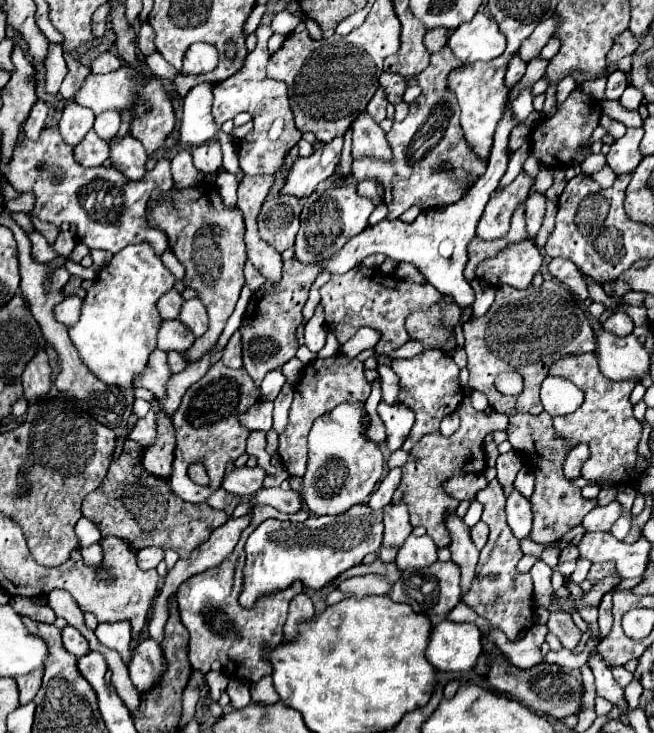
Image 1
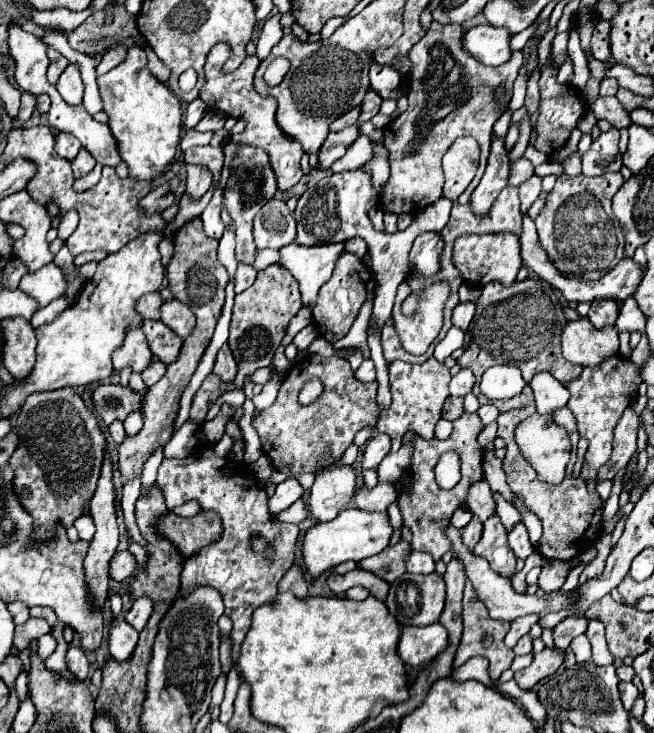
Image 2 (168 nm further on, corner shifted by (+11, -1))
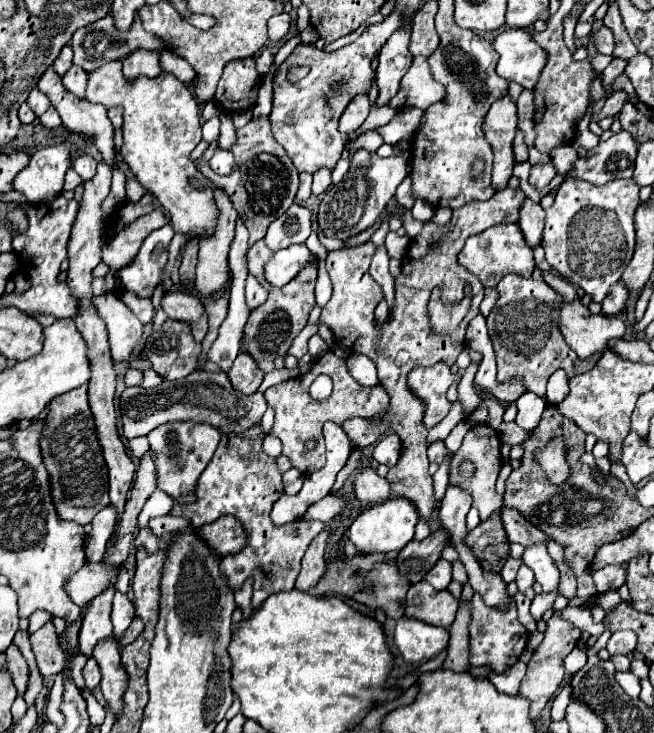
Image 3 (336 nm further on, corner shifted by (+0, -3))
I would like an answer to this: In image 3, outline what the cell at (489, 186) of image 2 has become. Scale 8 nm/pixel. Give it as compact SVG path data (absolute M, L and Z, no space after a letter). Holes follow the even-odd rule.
M510 95L492 103L488 117L484 119L484 137L490 141L494 151L494 169L492 169L492 185L496 189L504 189L514 169L514 153L512 139L516 135L516 103Z

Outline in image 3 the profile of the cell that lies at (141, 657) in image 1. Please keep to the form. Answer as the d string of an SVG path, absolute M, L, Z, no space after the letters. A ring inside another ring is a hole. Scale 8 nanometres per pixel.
M116 591L112 599L112 623L114 623L114 635L120 637L128 629L128 625L134 619L134 605L126 593Z

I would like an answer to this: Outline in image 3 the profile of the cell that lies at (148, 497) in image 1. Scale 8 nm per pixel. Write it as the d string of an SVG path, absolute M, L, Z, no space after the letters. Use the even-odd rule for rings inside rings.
M224 515L218 521L208 523L208 525L200 527L200 529L196 529L196 531L200 531L198 535L220 557L240 553L242 545L246 545L246 539L248 539L242 523L236 517L232 517L232 515Z

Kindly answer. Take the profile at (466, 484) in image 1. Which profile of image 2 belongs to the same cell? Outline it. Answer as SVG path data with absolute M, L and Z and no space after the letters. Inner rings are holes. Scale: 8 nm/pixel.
M481 479L481 481L473 483L473 487L469 487L465 505L479 521L485 521L487 517L491 517L495 513L495 501L491 497L491 489L485 479Z

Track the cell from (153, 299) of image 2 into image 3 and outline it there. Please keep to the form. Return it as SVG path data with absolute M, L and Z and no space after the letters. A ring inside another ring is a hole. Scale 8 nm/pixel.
M130 291L120 293L118 299L124 301L124 305L128 305L128 309L130 309L144 325L152 319L154 307L152 307L152 301L150 301L150 299L140 299L140 297L136 297L134 293L130 293ZM122 295L124 295L124 297L122 297Z

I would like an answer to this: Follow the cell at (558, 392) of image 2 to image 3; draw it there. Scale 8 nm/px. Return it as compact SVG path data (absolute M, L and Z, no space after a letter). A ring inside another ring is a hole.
M556 371L548 381L546 397L552 405L558 405L566 395L568 395L568 377L564 371Z

